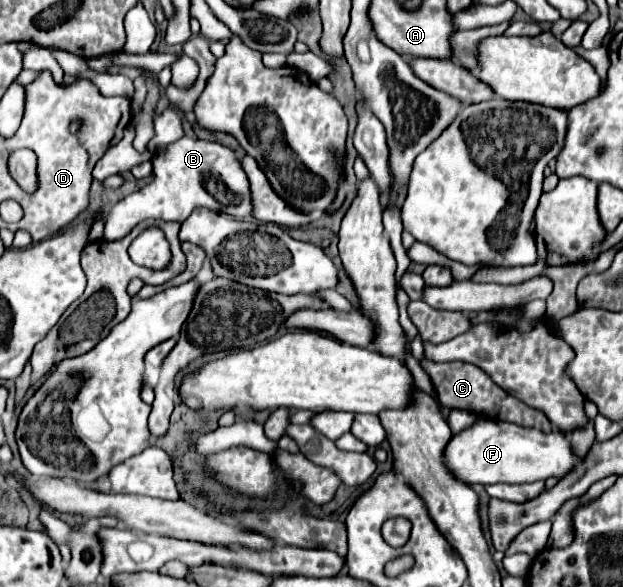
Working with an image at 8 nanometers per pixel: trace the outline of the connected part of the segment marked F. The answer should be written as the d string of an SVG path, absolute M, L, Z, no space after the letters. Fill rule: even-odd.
M475 421L471 427L455 433L445 447L443 459L449 471L467 485L531 483L549 477L561 479L571 471L573 465L579 465L583 461L571 453L569 437L557 429L545 435L537 429L501 421Z

